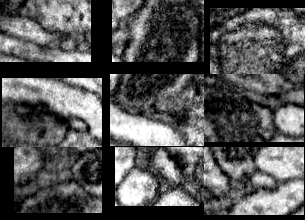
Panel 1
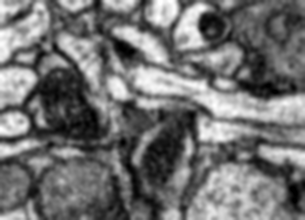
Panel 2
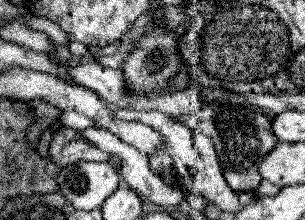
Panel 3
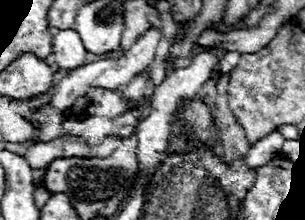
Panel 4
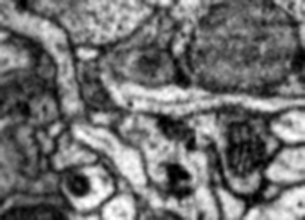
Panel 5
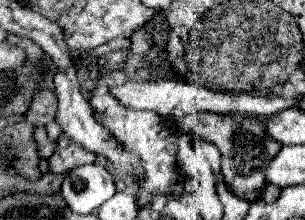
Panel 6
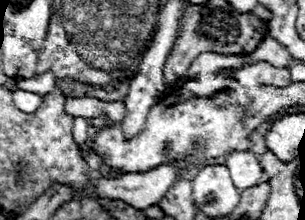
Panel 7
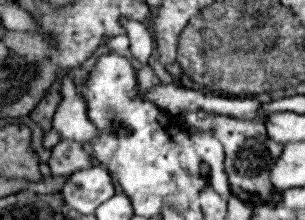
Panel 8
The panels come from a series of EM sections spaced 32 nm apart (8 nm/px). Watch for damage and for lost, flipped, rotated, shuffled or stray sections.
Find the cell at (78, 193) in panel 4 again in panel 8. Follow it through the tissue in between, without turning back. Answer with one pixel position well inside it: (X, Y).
(250, 154)

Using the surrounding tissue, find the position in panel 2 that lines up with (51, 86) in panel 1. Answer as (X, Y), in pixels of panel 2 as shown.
(259, 116)

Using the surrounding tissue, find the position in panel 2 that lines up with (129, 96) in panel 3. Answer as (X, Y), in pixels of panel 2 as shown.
(178, 119)

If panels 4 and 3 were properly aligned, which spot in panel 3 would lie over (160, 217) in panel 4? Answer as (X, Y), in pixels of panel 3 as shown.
(252, 70)

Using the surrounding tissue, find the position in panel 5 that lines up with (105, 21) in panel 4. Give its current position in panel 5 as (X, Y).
(82, 182)

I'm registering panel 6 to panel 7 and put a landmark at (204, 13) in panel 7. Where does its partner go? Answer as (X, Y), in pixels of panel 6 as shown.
(259, 138)

